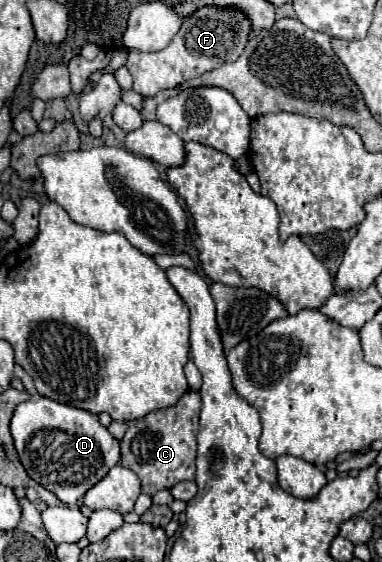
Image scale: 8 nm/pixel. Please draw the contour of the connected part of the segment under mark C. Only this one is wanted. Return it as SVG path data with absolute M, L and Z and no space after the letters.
M188 390L174 406L150 412L144 418L130 420L122 438L120 464L130 468L142 482L142 494L154 496L178 482L196 478L196 432L200 414L200 394Z

